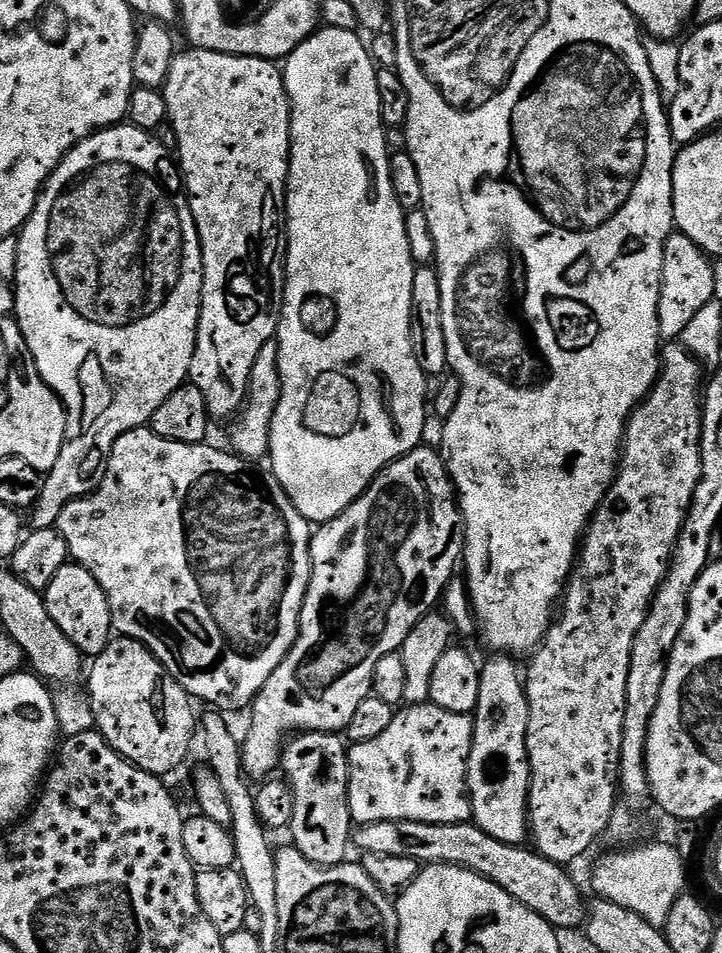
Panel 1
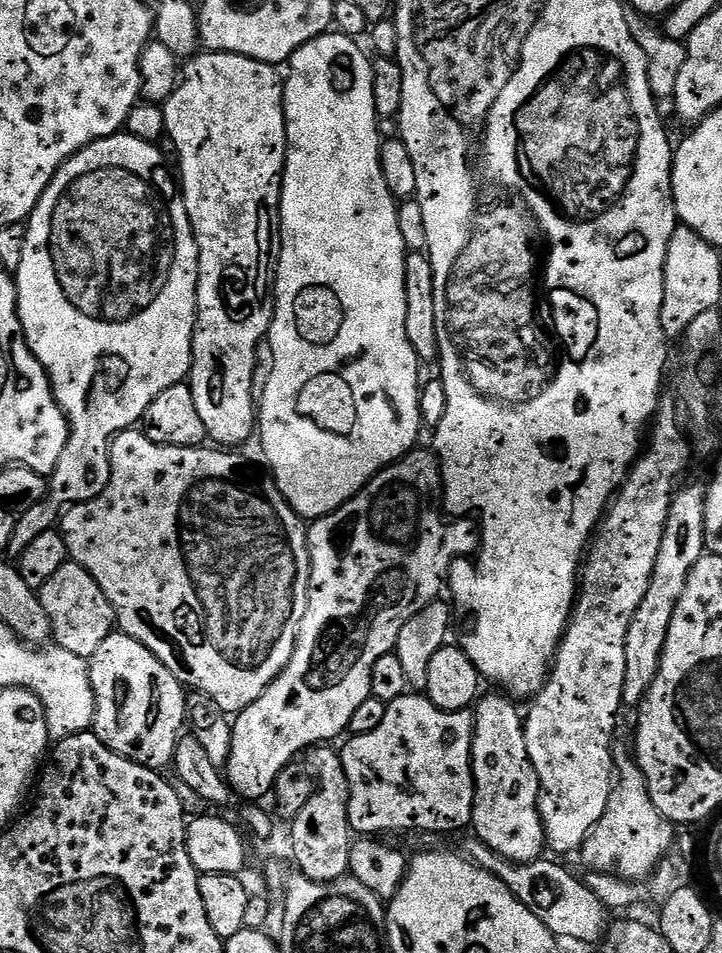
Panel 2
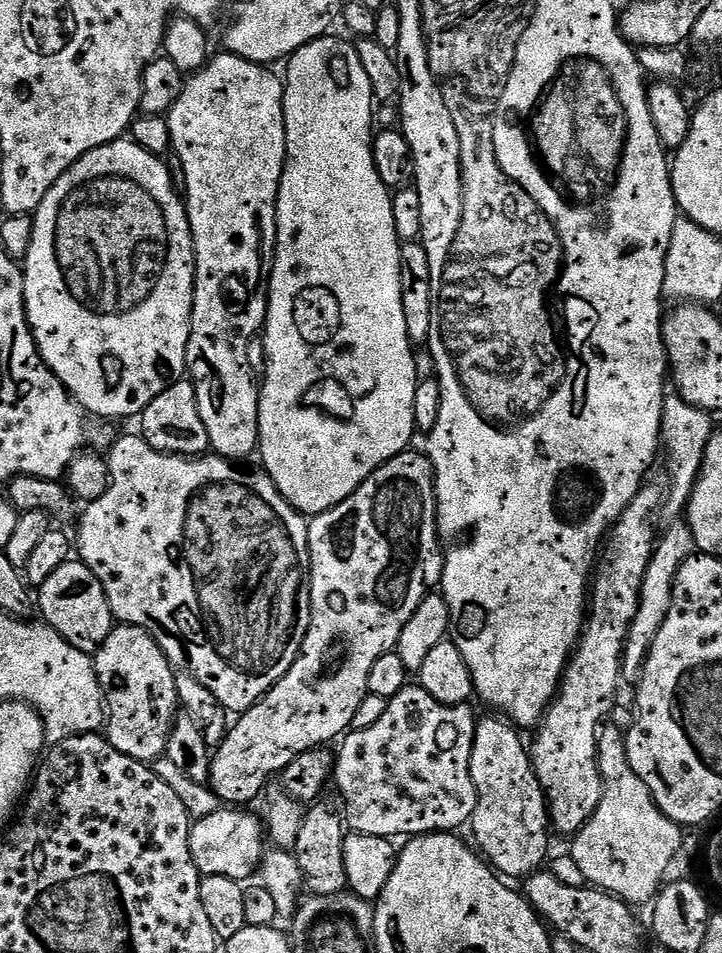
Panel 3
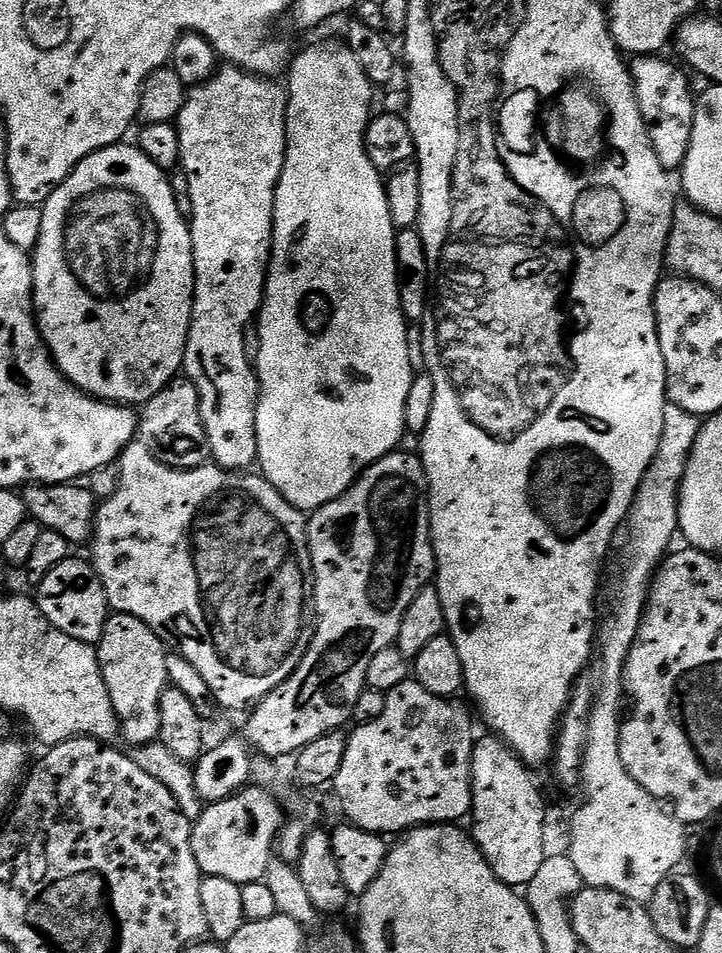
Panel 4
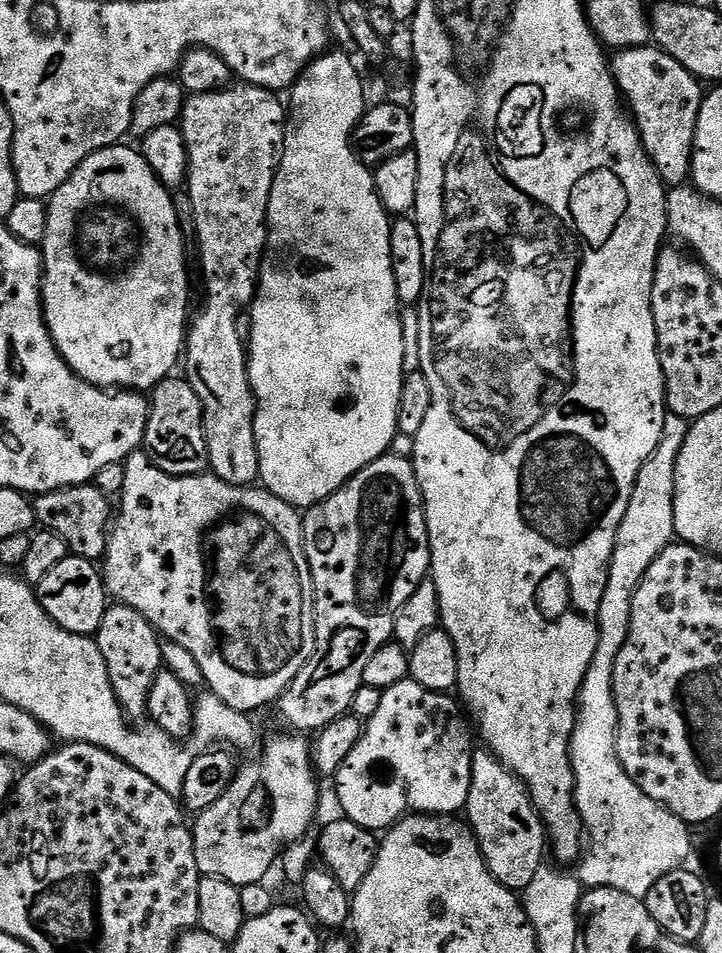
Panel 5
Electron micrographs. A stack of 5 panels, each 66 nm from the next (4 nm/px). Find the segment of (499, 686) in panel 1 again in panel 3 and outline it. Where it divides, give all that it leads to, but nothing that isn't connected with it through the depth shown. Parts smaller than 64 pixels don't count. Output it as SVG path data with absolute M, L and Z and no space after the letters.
M496 714L479 721L472 747L472 781L476 787L476 805L470 821L475 847L482 853L485 861L501 877L528 876L536 872L549 859L548 832L550 833L550 813L544 791L532 768L532 757L526 744L520 741L521 733L507 719Z

